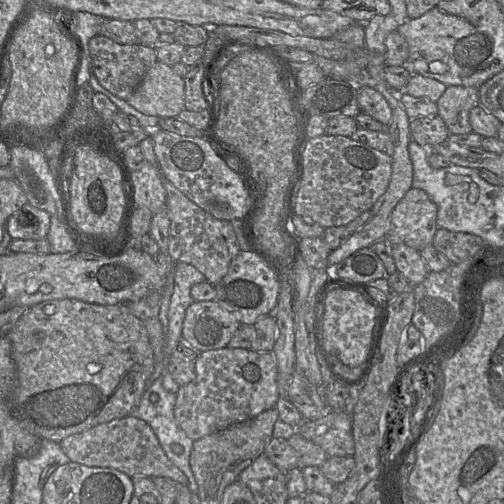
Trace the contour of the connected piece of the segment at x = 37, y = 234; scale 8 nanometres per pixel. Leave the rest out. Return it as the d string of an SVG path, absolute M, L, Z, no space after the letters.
M31 204L23 205L9 217L6 229L12 239L39 240L46 238L51 224L51 215Z

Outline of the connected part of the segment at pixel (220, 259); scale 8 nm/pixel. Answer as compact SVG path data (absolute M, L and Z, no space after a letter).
M164 177L163 184L171 221L168 254L175 265L177 262L188 263L204 274L208 282L217 285L226 276L232 260L241 251L231 221L217 219L204 211Z

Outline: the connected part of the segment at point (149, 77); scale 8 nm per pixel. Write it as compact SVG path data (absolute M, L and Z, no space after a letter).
M157 61L126 101L147 116L176 118L185 109L184 96L184 78Z

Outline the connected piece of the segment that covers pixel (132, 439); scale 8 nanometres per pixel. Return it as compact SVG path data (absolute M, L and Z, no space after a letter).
M134 416L114 419L84 432L70 435L59 442L70 461L89 467L114 468L130 477L167 477L180 484L188 484L185 474L166 456L152 428Z

